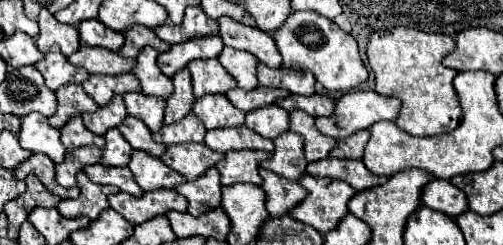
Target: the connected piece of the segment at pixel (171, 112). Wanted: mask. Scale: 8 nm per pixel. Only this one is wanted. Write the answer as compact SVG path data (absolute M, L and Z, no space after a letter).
M181 69L177 71L177 75L173 75L173 85L175 89L167 97L165 105L165 123L175 123L187 113L191 113L191 105L195 101L191 91L191 75L187 69Z

